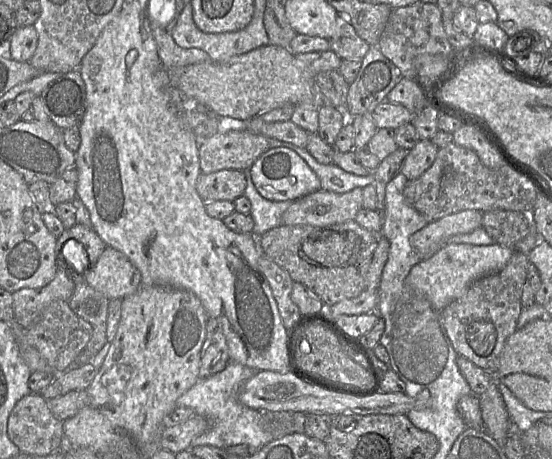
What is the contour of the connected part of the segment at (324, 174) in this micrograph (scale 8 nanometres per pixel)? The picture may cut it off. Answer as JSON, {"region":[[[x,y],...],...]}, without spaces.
{"region":[[[268,138],[269,148],[286,147],[296,152],[315,172],[321,183],[321,190],[346,193],[354,188],[363,188],[374,183],[374,172],[367,176],[358,176],[336,166],[319,163],[305,148],[286,141]]]}

